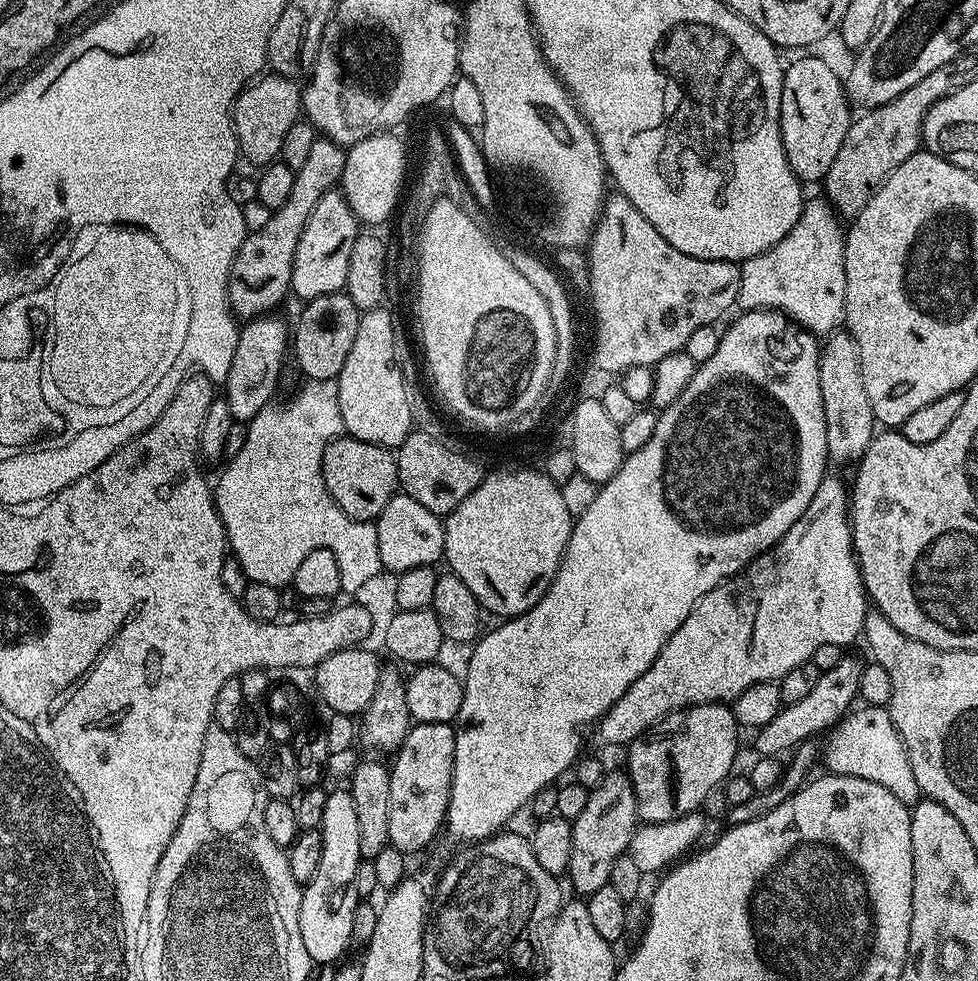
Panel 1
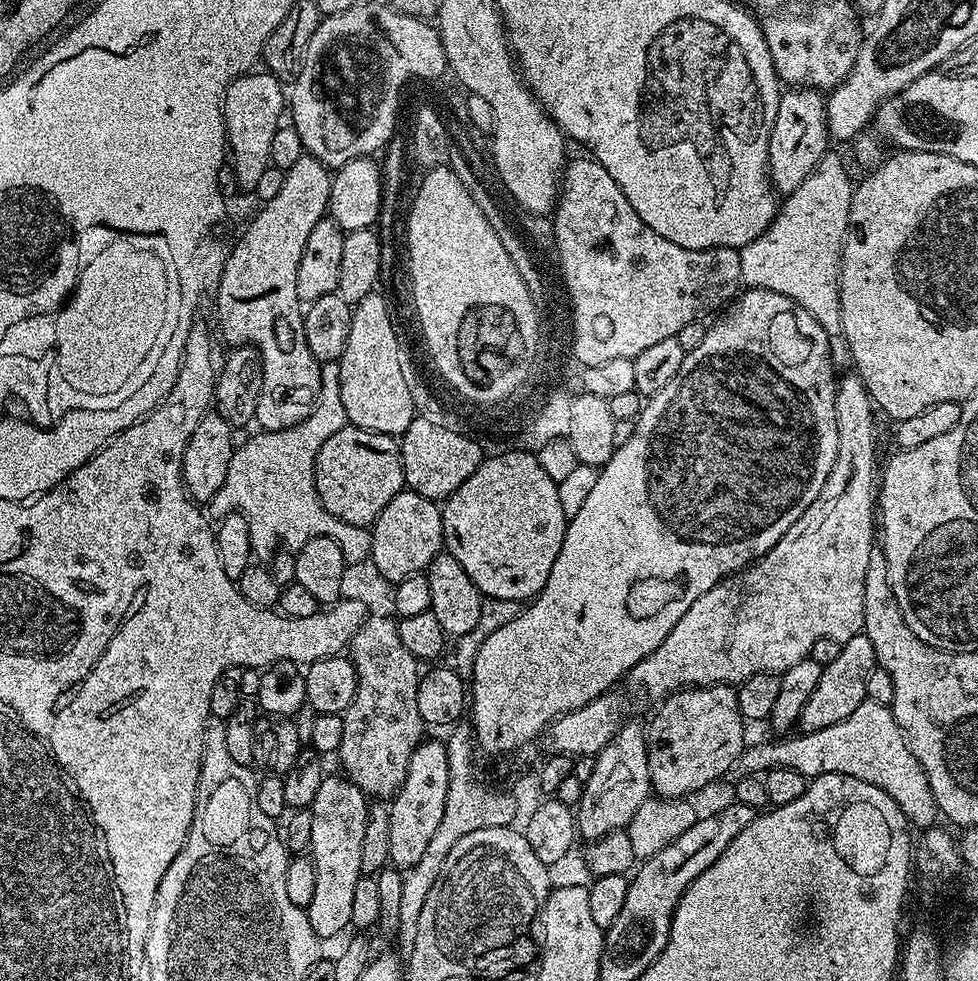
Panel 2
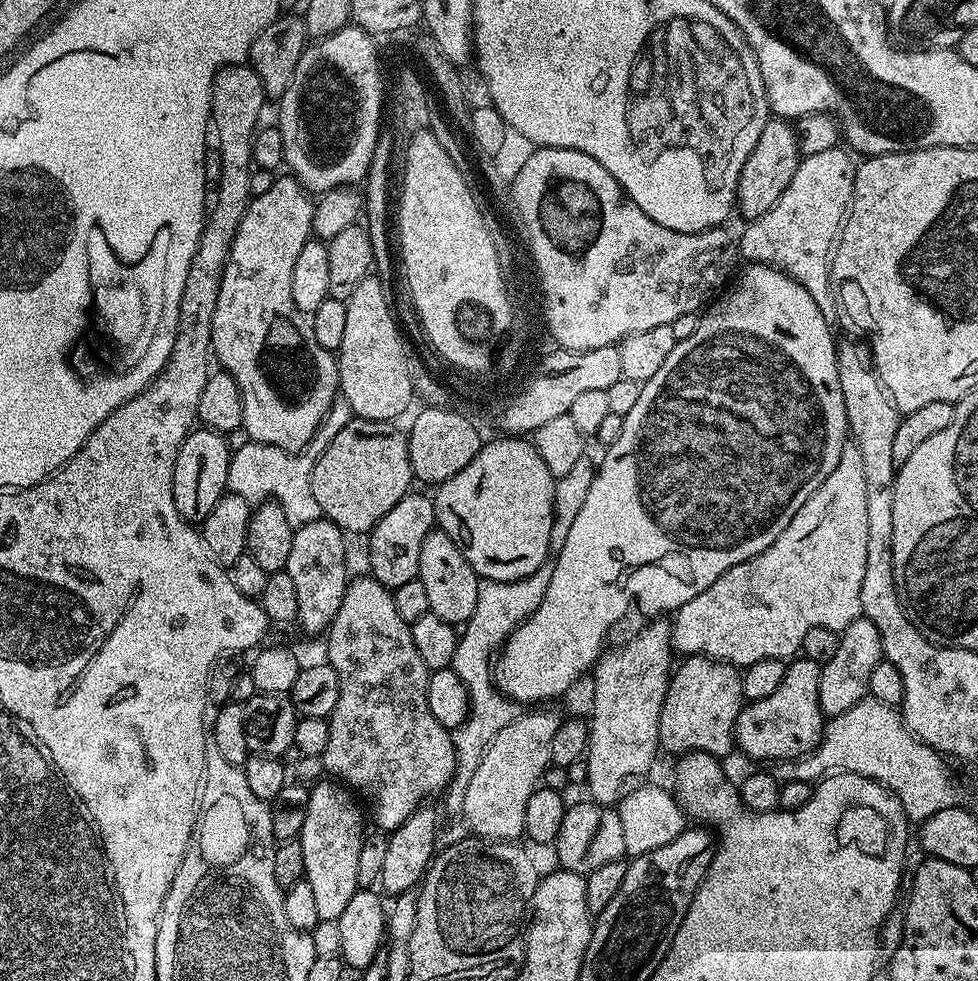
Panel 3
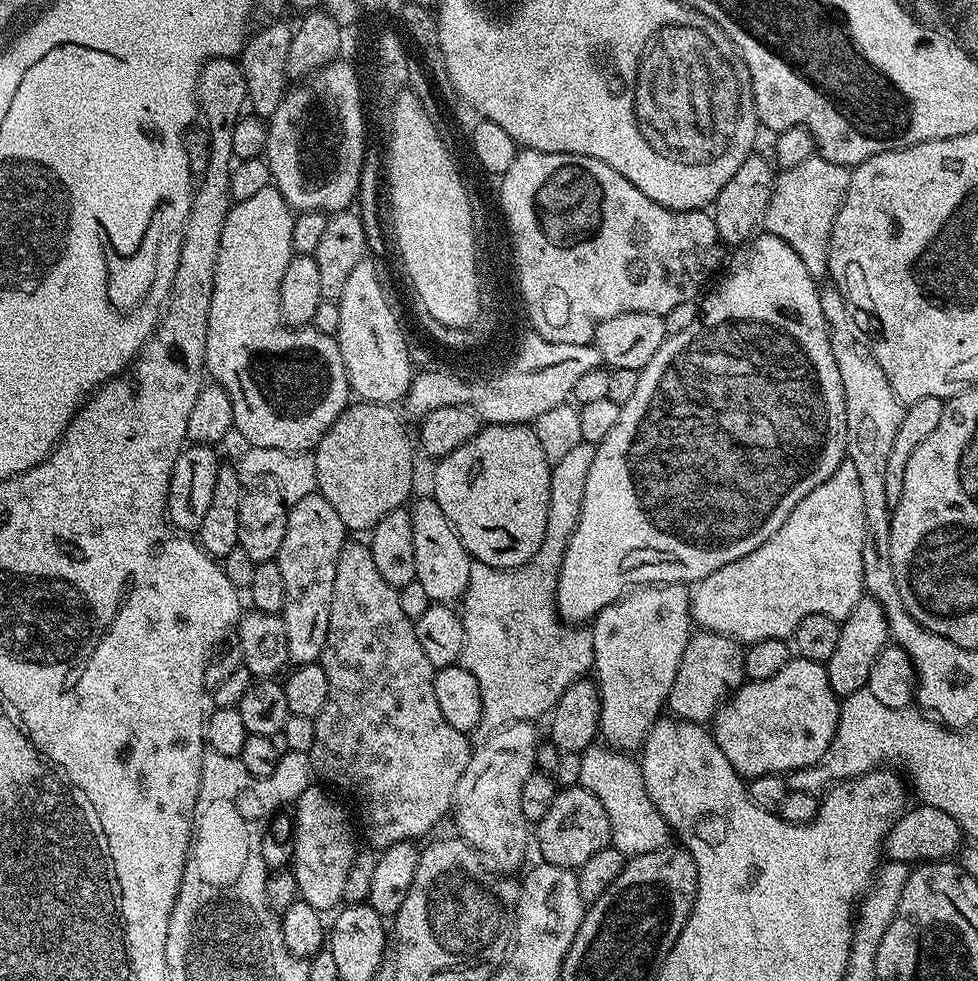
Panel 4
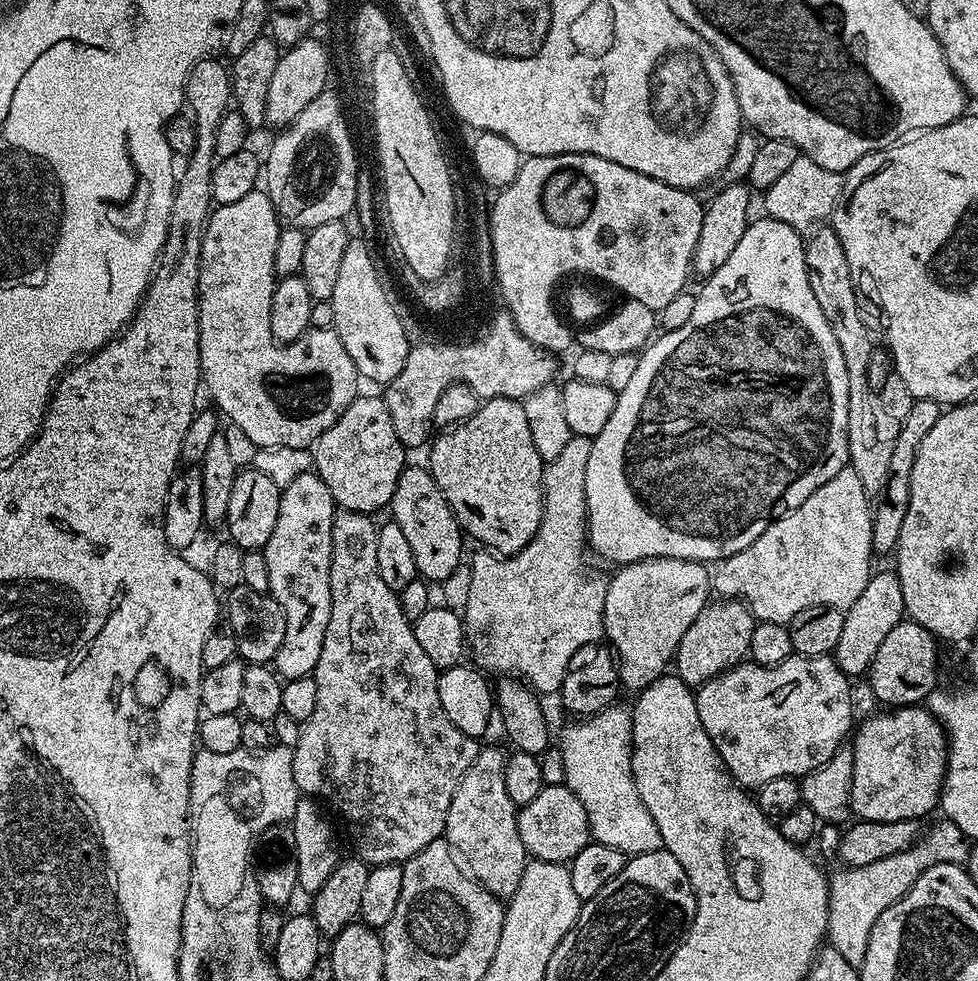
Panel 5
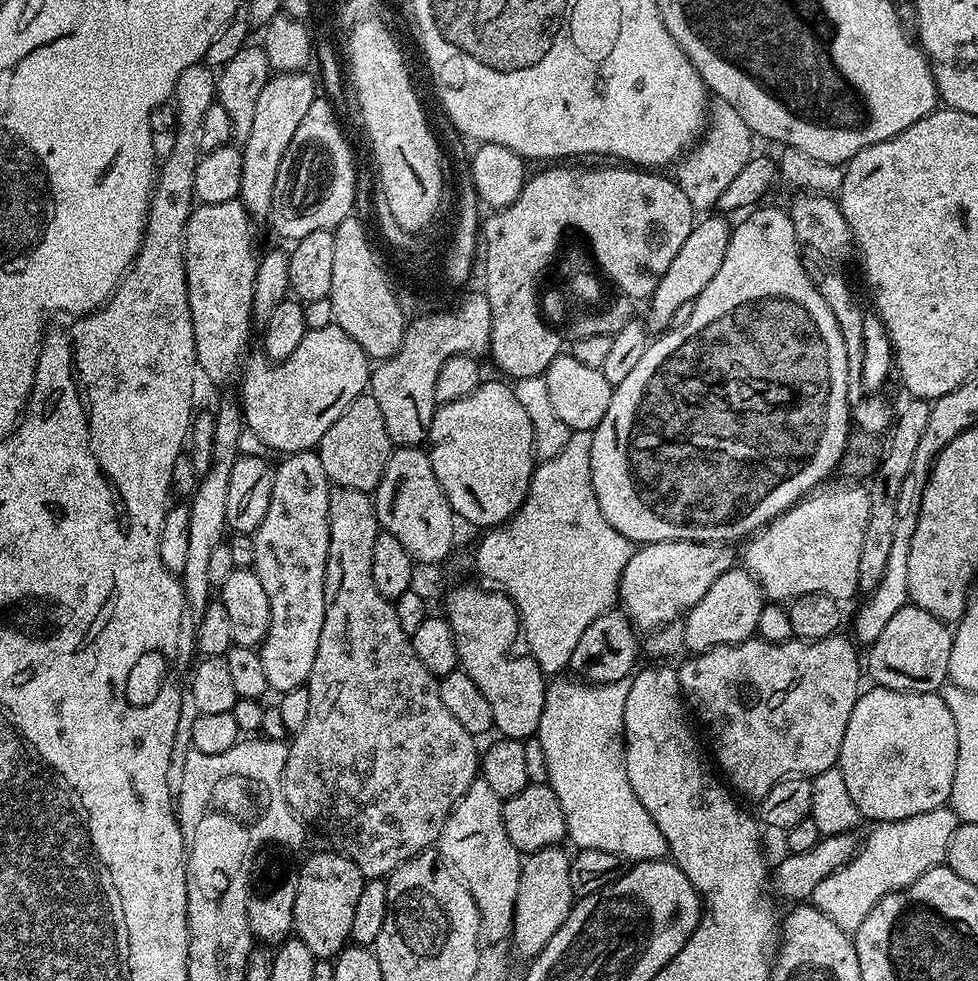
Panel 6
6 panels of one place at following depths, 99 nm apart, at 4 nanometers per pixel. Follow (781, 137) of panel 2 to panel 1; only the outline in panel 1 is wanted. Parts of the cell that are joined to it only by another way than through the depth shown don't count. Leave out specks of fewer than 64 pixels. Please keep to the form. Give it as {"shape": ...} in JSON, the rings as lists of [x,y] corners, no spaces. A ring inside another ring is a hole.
{"shape":[[[804,54],[801,60],[790,63],[784,69],[782,102],[780,103],[780,129],[782,146],[794,174],[802,182],[823,181],[834,157],[842,147],[842,138],[852,125],[854,112],[848,109],[850,97],[845,81],[820,56]]]}

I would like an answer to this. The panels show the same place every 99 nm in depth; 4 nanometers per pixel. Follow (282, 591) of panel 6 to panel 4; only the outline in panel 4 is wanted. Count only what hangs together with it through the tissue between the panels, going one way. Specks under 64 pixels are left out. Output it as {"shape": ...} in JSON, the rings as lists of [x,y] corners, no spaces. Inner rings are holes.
{"shape":[[[319,491],[311,492],[289,507],[286,538],[282,538],[275,562],[282,572],[285,587],[282,615],[288,639],[288,659],[293,665],[317,663],[326,646],[334,574],[338,570],[338,554],[342,554],[345,543],[346,529],[342,518],[338,518],[334,506],[330,506]]]}

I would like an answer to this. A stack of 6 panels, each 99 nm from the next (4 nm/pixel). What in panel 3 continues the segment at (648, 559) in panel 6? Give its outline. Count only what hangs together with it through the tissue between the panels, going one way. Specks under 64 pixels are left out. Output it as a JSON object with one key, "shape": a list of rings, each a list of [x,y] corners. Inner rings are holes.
{"shape":[[[664,618],[653,619],[625,644],[611,648],[601,655],[590,673],[592,720],[588,724],[586,753],[587,795],[597,804],[609,806],[623,797],[633,781],[647,777],[644,775],[655,762],[656,752],[661,751],[658,718],[662,714],[662,702],[666,702],[668,682],[674,671],[672,625]]]}

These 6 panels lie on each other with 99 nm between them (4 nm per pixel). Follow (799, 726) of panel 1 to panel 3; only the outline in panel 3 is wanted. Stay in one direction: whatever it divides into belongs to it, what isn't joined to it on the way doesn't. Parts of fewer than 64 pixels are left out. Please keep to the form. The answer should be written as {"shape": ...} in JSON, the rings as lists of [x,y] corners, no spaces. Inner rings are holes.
{"shape":[[[863,618],[850,622],[850,626],[846,626],[840,633],[838,650],[834,653],[834,658],[830,658],[830,662],[826,662],[820,669],[818,698],[825,717],[846,714],[850,706],[868,696],[870,674],[882,659],[884,659],[882,638],[878,638],[878,629],[875,628],[874,622]]]}

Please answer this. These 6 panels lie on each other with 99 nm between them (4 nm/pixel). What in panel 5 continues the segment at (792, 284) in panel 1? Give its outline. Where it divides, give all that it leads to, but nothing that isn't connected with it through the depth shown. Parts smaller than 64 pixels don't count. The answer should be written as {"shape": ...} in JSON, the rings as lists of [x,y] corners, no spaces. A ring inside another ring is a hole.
{"shape":[[[800,154],[790,165],[790,170],[786,170],[786,174],[782,174],[782,178],[778,178],[778,182],[774,182],[774,186],[770,186],[763,193],[764,208],[768,211],[765,213],[771,219],[786,222],[786,226],[791,228],[812,230],[831,217],[832,211],[840,203],[841,195],[841,173],[822,170],[822,166],[818,166],[818,162]]]}

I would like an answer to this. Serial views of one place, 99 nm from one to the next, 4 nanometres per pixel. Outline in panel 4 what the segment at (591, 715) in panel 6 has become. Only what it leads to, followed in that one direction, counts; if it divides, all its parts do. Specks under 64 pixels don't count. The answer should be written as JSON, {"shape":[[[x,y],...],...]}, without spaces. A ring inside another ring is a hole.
{"shape":[[[593,746],[580,753],[580,761],[582,774],[579,785],[596,795],[604,804],[612,824],[611,847],[619,850],[626,858],[669,847],[668,824],[654,802],[650,802],[650,794],[646,794],[646,786],[642,782],[640,765],[631,755],[607,746]]]}

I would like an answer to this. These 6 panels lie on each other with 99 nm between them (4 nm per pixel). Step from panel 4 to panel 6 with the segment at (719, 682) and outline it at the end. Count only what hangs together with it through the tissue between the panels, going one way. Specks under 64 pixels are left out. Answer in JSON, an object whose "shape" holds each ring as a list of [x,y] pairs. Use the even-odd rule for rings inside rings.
{"shape":[[[733,566],[729,572],[722,574],[702,594],[702,598],[695,606],[689,608],[683,617],[685,638],[684,647],[689,653],[705,652],[714,646],[727,644],[741,644],[743,640],[750,640],[756,636],[758,614],[762,614],[766,603],[760,583],[743,567]]]}

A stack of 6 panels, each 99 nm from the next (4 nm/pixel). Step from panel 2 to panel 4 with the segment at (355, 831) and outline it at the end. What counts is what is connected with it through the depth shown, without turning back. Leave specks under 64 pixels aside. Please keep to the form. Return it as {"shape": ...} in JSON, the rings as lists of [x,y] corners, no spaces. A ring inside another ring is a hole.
{"shape":[[[310,784],[294,802],[297,808],[294,811],[295,854],[292,871],[301,901],[319,912],[327,912],[343,901],[345,882],[355,860],[356,849],[345,810],[324,792],[326,790],[323,787],[320,788]]]}

